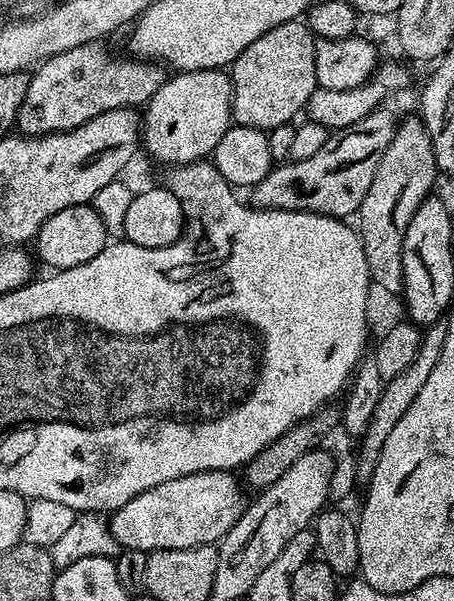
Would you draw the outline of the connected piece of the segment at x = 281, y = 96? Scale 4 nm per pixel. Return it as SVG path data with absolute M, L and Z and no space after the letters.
M307 21L283 22L278 28L270 28L266 36L258 36L246 52L239 54L230 67L233 123L265 132L289 125L316 90L317 41Z

